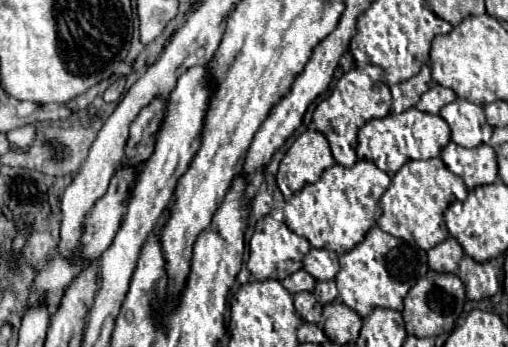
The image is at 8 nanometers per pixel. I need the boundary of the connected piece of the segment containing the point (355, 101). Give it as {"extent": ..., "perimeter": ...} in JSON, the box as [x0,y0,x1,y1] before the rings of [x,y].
{"extent":[308,65,391,166],"perimeter":[[[375,65],[356,66],[353,70],[349,70],[347,74],[343,74],[343,78],[337,82],[335,90],[331,92],[331,96],[325,98],[315,108],[312,122],[309,124],[308,129],[312,130],[313,127],[325,134],[337,164],[353,166],[355,160],[357,160],[357,156],[355,156],[357,130],[367,120],[387,116],[389,110],[391,110],[391,92],[389,92],[389,86],[385,82],[383,70]]]}

